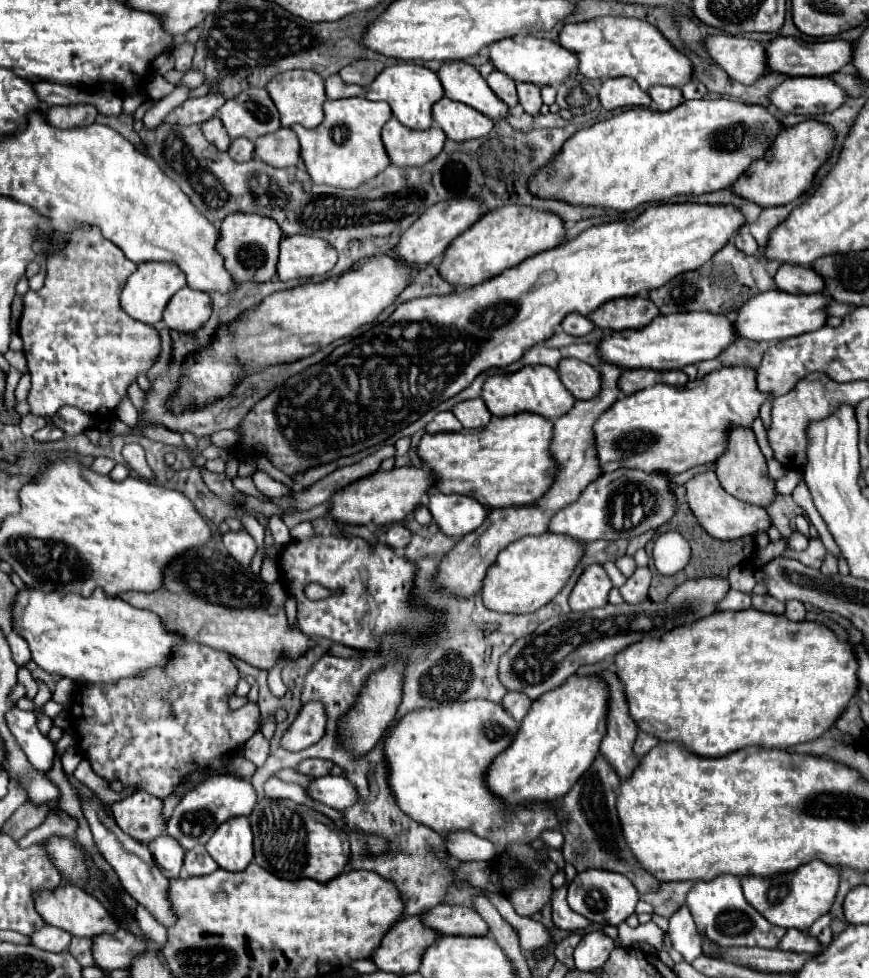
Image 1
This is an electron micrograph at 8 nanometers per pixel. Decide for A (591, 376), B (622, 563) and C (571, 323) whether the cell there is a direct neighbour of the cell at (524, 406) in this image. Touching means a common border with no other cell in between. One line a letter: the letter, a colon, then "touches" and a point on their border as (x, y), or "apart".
A: touches (565, 385)
B: apart
C: apart

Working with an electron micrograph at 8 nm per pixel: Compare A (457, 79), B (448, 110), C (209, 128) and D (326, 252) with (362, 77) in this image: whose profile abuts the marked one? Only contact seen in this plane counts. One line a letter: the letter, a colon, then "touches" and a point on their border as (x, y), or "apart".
A: apart
B: apart
C: apart
D: apart

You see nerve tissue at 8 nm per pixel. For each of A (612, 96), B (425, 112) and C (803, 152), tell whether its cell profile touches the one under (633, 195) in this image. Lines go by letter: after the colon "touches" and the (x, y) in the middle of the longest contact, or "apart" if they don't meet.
A: touches (638, 106)
B: apart
C: touches (757, 158)

